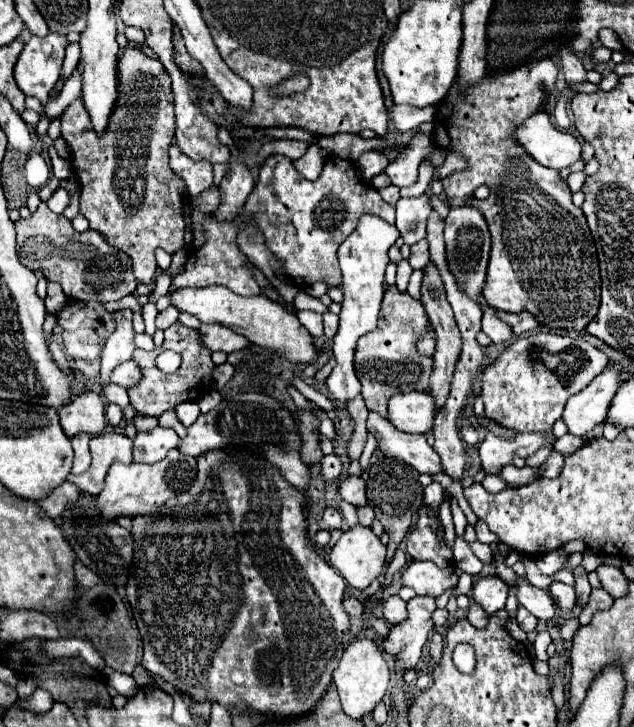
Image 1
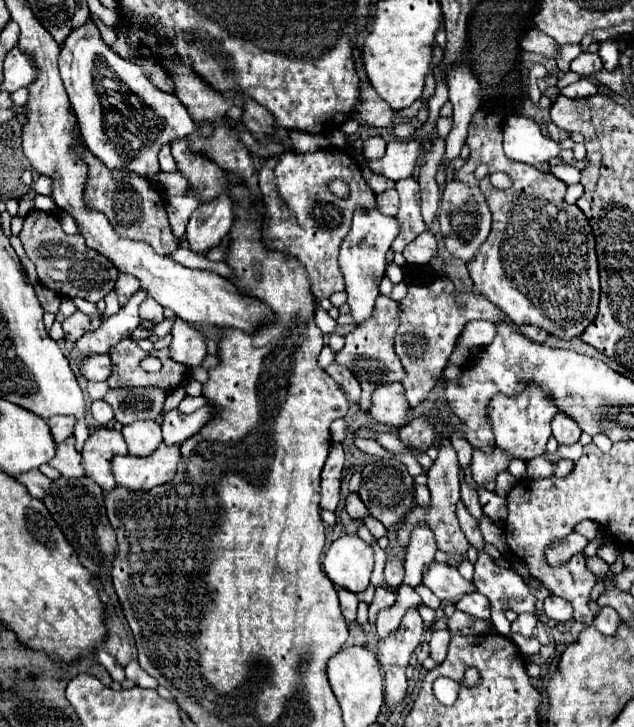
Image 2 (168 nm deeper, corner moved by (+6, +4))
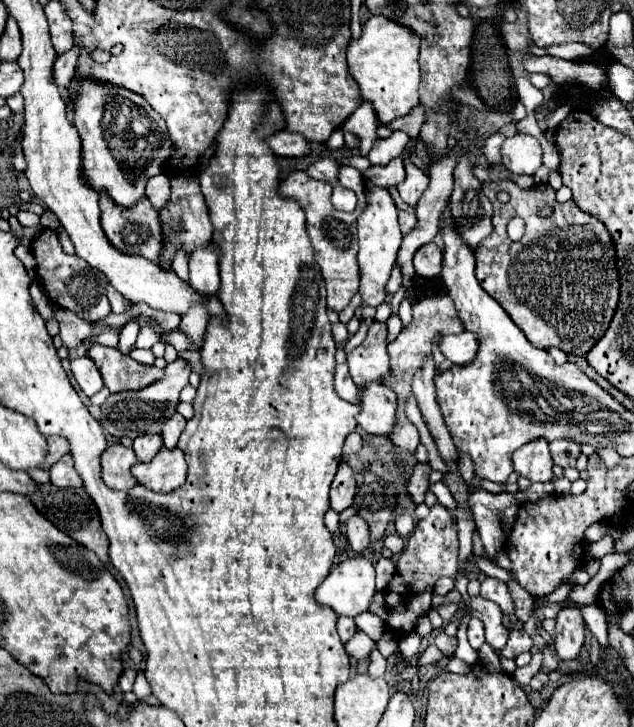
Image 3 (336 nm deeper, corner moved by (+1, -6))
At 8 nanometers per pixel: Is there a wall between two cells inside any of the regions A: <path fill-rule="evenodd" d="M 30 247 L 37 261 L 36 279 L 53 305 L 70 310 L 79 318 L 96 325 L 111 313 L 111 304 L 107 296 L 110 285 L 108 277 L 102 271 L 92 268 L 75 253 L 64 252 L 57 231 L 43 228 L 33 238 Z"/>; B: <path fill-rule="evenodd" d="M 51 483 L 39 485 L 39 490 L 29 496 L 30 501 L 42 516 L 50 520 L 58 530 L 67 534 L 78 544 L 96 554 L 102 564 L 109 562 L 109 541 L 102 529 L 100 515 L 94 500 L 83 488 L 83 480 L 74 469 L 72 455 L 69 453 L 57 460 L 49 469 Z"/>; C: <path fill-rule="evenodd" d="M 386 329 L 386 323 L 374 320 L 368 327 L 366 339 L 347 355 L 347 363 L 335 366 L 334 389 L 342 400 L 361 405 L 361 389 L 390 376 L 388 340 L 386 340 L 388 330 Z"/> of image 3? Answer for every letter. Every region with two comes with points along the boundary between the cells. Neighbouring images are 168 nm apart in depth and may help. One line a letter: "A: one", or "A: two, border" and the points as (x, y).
A: one
B: two, border (50, 483), (59, 487), (82, 487)
C: two, border (347, 363), (349, 376), (361, 388)

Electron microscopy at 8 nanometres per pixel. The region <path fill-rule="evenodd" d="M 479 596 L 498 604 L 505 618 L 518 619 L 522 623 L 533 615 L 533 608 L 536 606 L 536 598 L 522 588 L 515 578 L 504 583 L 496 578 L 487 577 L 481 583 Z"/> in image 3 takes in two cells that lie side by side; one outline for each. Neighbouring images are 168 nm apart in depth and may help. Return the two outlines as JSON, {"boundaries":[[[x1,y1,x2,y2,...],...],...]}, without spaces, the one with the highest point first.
{"boundaries":[[[487,577,481,583,479,596,482,596,485,600,491,600,498,604,502,613,504,613,505,618,511,620,516,619,514,613,516,612,516,606,514,606,512,594,510,593,508,586,506,586,506,583,496,578]],[[515,578,507,582,506,586,508,586,512,594,512,600,514,600,514,606,516,606,515,618,525,623,533,615,536,598,525,588,522,588]]]}

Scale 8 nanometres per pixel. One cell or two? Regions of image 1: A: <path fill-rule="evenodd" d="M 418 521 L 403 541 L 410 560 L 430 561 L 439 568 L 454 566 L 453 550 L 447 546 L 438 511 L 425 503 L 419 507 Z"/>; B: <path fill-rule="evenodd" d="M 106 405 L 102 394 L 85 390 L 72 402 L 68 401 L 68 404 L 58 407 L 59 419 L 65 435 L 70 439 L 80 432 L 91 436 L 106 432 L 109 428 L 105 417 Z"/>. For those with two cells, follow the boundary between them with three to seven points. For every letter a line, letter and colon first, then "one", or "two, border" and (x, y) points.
A: one
B: one

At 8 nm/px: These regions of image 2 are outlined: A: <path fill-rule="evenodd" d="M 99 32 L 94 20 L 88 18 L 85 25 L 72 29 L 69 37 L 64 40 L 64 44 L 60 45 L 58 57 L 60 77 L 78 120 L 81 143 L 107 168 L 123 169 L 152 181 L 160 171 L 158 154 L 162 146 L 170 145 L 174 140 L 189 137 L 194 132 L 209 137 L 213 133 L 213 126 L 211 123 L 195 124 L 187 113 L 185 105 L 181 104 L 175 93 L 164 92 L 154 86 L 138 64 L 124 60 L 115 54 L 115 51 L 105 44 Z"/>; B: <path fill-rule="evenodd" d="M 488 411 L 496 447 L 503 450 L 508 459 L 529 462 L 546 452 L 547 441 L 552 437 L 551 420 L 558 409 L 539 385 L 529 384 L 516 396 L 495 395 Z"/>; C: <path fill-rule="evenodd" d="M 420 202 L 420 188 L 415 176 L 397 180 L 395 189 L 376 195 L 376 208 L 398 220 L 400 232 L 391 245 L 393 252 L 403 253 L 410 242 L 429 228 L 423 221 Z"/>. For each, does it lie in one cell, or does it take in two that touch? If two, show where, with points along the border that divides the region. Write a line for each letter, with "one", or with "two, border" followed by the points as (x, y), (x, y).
A: one
B: one
C: two, border (395, 188), (399, 198), (396, 216)

